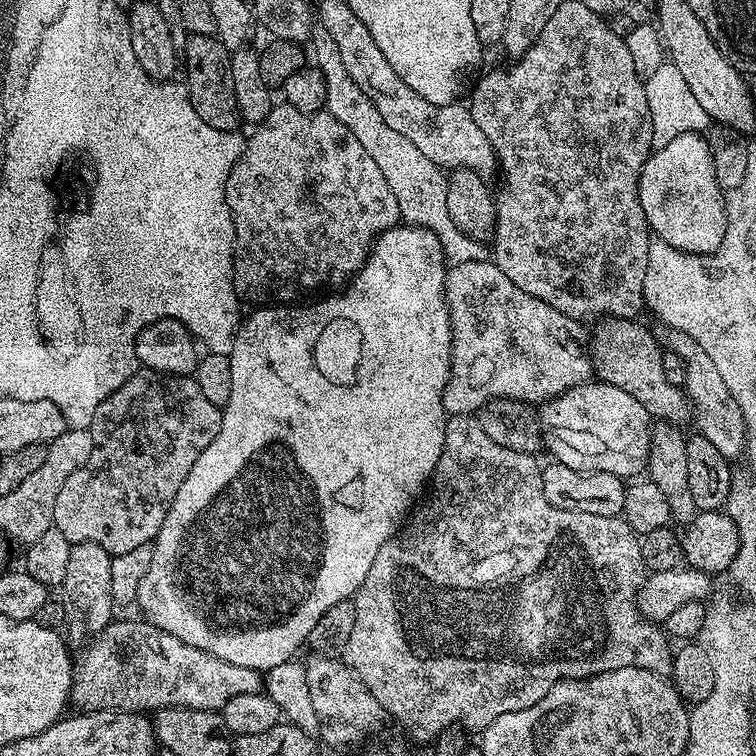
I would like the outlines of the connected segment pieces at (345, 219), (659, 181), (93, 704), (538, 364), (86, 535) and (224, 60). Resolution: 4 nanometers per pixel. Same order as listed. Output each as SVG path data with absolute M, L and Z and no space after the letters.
M287 102L277 103L270 110L270 114L264 121L260 124L255 125L254 131L256 132L251 137L247 137L244 152L238 158L238 162L234 166L234 170L230 170L230 178L226 182L226 198L225 202L228 204L228 213L232 216L232 225L236 231L236 246L235 252L233 254L233 282L234 290L236 291L237 296L240 297L241 301L247 302L248 300L252 303L252 306L268 306L273 302L296 302L300 295L303 292L320 292L323 293L325 290L340 290L347 285L348 281L355 276L356 271L363 266L366 262L366 258L370 254L372 249L372 243L382 235L386 230L397 227L401 223L400 211L398 210L398 198L394 198L394 190L390 190L390 186L386 186L386 178L382 178L382 170L378 170L378 162L374 162L374 158L370 158L370 154L366 150L366 146L362 146L362 142L358 142L358 138L355 136L352 131L346 126L342 126L342 122L338 122L338 118L334 118L330 115L327 110L322 112L303 112L298 110L294 105Z
M703 133L681 134L653 151L639 178L639 201L651 233L661 243L688 255L711 255L720 248L728 225L727 197L718 186Z
M143 618L137 620L113 619L103 633L91 641L92 644L81 656L75 657L72 665L72 699L80 710L119 710L121 712L155 713L162 708L193 708L207 712L220 712L238 694L258 694L262 691L261 673L246 666L234 666L222 658L214 658L198 646L190 646L174 634L155 628Z
M491 259L479 260L478 262L462 262L448 268L448 277L444 287L444 297L448 303L450 314L450 326L452 327L452 365L450 366L450 378L446 382L446 390L442 394L444 410L448 416L470 416L479 413L492 400L510 398L511 400L522 400L526 404L539 406L546 400L553 400L555 396L561 396L566 390L570 390L579 384L589 383L594 376L594 365L589 349L580 341L580 332L577 321L571 320L566 314L554 310L554 306L546 306L542 298L534 298L534 294L526 294L526 290L518 290L506 274Z
M138 370L94 414L90 425L94 450L86 462L70 478L66 478L58 499L54 501L54 526L74 544L97 544L111 556L124 555L143 544L152 544L174 502L174 494L186 482L190 466L198 462L198 454L214 442L214 434L222 426L224 413L214 406L192 376L173 376L167 372Z
M191 34L182 50L182 68L188 71L186 83L194 110L198 110L202 122L223 132L235 132L241 123L234 98L234 78L230 78L231 61L232 52L217 36Z

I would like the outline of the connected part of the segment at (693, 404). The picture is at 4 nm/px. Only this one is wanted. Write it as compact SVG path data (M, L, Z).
M668 330L662 336L662 344L665 349L678 357L685 364L685 382L683 389L688 393L691 411L694 413L694 424L698 427L699 435L705 436L723 454L729 462L743 457L744 445L748 443L746 434L746 422L742 418L742 410L738 410L738 402L726 390L726 381L722 373L714 367L714 362L698 342L686 330Z

